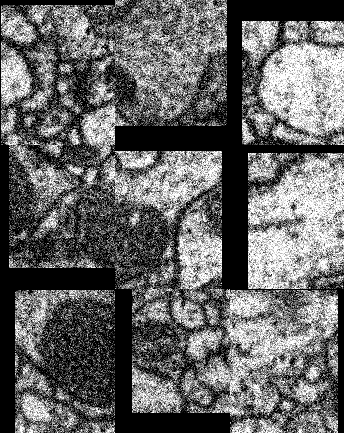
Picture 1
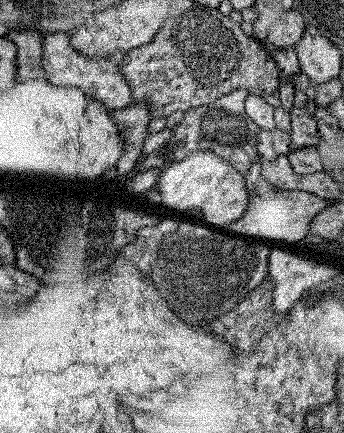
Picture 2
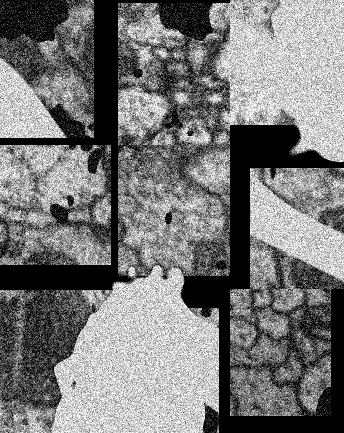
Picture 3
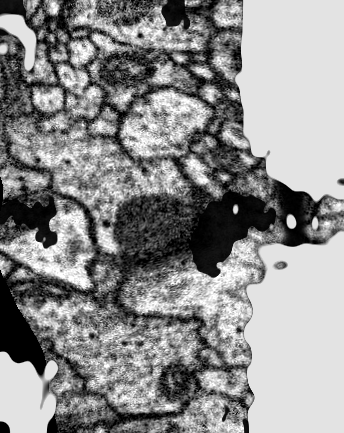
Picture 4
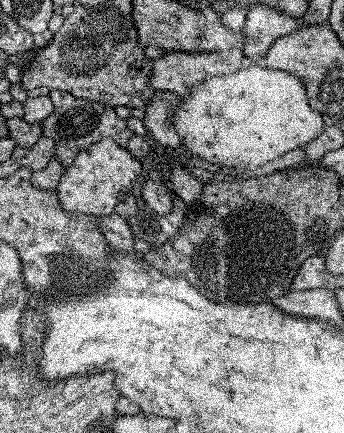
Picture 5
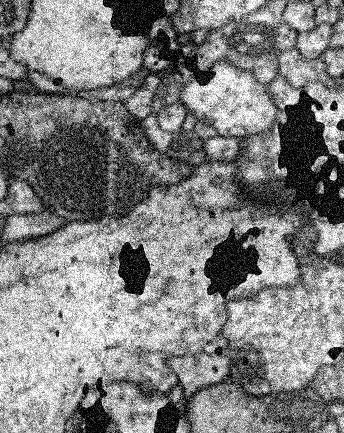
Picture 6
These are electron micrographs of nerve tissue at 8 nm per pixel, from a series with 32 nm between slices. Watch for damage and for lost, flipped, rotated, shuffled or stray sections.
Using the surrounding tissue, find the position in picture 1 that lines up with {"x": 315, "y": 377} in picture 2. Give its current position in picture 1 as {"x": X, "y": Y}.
{"x": 219, "y": 27}

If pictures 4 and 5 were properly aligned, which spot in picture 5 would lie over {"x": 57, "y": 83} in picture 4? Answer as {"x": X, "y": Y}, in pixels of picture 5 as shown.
{"x": 7, "y": 136}

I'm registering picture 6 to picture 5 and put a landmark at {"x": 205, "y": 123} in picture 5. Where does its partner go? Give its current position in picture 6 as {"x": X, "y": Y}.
{"x": 123, "y": 42}

